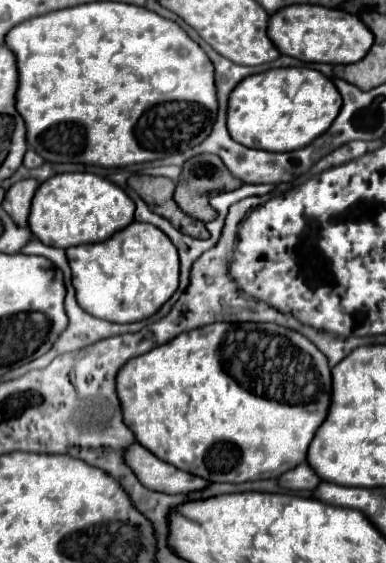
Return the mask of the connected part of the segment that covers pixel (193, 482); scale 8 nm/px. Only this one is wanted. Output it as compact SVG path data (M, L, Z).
M134 443L132 447L128 447L126 463L130 467L134 467L134 473L138 475L140 483L150 487L152 491L160 491L160 493L168 493L168 495L180 495L180 493L190 495L190 493L202 491L210 485L202 477L180 471L174 465L160 461L156 455L152 455L140 443Z

